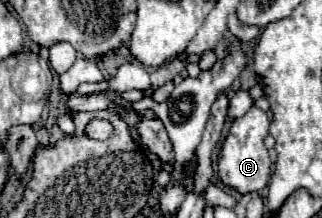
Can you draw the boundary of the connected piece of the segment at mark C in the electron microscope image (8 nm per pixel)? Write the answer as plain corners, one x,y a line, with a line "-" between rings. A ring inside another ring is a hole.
252,106
244,116
232,120
230,130
222,142
220,154
218,154
218,178
224,182
224,186
238,190
240,194
260,192
266,188
270,176
272,176
272,162
268,156
268,150
264,146
264,138
268,136
270,120
264,110

